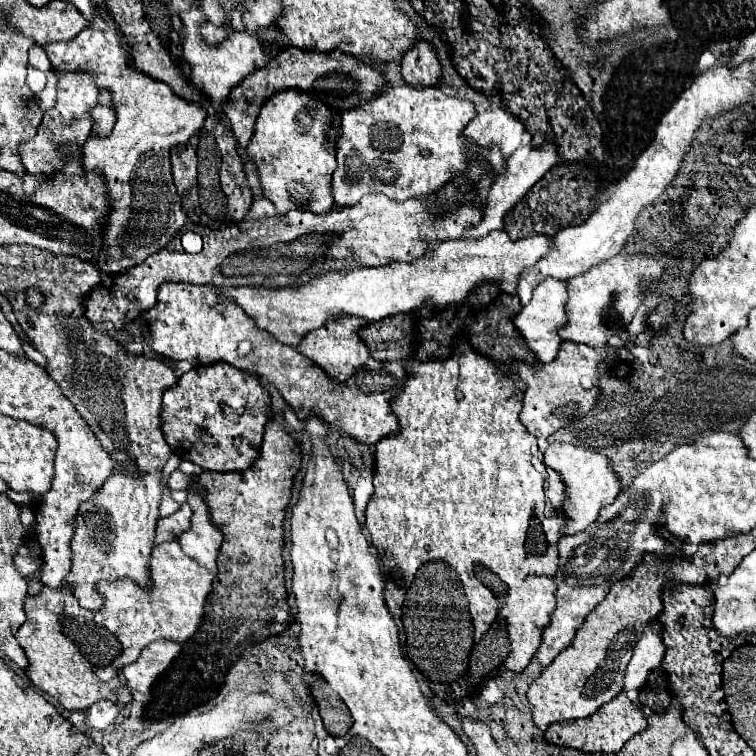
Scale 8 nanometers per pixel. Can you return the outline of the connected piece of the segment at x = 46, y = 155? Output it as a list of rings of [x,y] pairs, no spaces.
[[[61,73],[59,83],[57,83],[57,105],[49,111],[45,111],[43,121],[37,129],[37,135],[33,141],[27,141],[25,145],[19,145],[19,153],[23,157],[23,165],[29,169],[31,175],[35,177],[47,177],[53,173],[59,173],[61,167],[67,163],[69,155],[63,153],[65,145],[75,143],[75,147],[83,145],[91,133],[93,121],[89,117],[89,111],[97,105],[99,91],[85,77],[85,73]]]

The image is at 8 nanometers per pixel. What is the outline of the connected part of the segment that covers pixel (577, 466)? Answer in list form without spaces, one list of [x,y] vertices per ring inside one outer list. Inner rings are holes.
[[[553,443],[545,451],[543,463],[555,469],[565,483],[565,501],[559,507],[561,515],[565,517],[565,527],[561,529],[561,535],[575,535],[591,525],[599,517],[601,507],[613,503],[615,497],[621,493],[619,477],[611,471],[609,461],[595,451],[583,449],[573,443]]]

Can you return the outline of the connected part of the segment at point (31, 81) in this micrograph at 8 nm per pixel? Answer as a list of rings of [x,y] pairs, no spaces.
[[[29,65],[29,73],[27,73],[27,85],[31,87],[31,91],[37,95],[43,87],[45,87],[45,83],[47,83],[47,77],[45,77],[45,73],[41,73],[39,69],[35,69],[35,67],[31,67]]]

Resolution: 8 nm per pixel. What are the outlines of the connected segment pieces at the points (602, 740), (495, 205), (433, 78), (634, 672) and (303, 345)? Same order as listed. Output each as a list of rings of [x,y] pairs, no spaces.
[[[619,693],[615,699],[605,703],[595,715],[575,721],[563,721],[553,723],[545,731],[545,741],[551,745],[563,745],[571,749],[579,749],[583,753],[617,753],[623,749],[623,745],[637,733],[641,733],[647,727],[647,719],[637,703],[629,701],[625,693]]]
[[[529,145],[517,149],[509,161],[507,161],[507,171],[501,173],[497,177],[497,181],[493,183],[493,187],[489,189],[489,195],[485,197],[483,201],[483,215],[481,215],[481,221],[473,227],[467,227],[463,231],[463,237],[465,239],[479,239],[479,237],[485,237],[489,231],[495,231],[495,229],[503,229],[503,215],[517,203],[521,201],[521,197],[525,197],[525,193],[557,163],[557,155],[553,153],[553,149],[541,149],[543,153],[537,153],[537,149],[529,149]]]
[[[427,41],[415,43],[403,57],[403,79],[411,87],[433,87],[441,79],[441,65]]]
[[[651,623],[645,627],[643,637],[637,641],[635,649],[633,649],[633,657],[627,665],[627,673],[625,673],[625,689],[627,691],[639,691],[649,673],[653,669],[659,667],[663,655],[665,655],[665,645],[661,641],[661,625],[659,623]]]
[[[343,317],[343,319],[331,319],[327,321],[323,327],[309,331],[303,341],[299,343],[297,351],[303,353],[305,357],[309,357],[311,361],[315,361],[321,369],[325,369],[325,373],[337,381],[337,383],[345,383],[361,365],[367,363],[369,359],[369,349],[365,347],[365,343],[361,339],[357,339],[357,329],[361,329],[363,325],[367,325],[361,319],[355,317]]]

